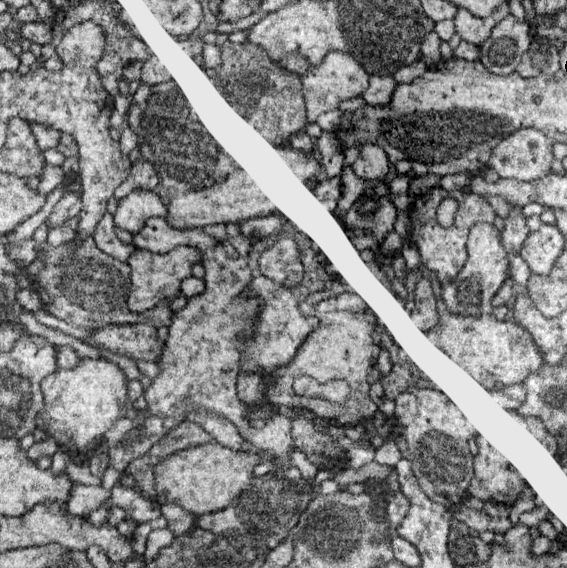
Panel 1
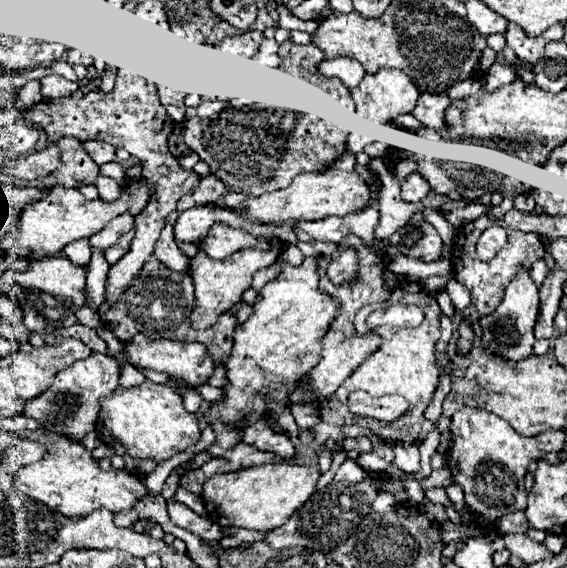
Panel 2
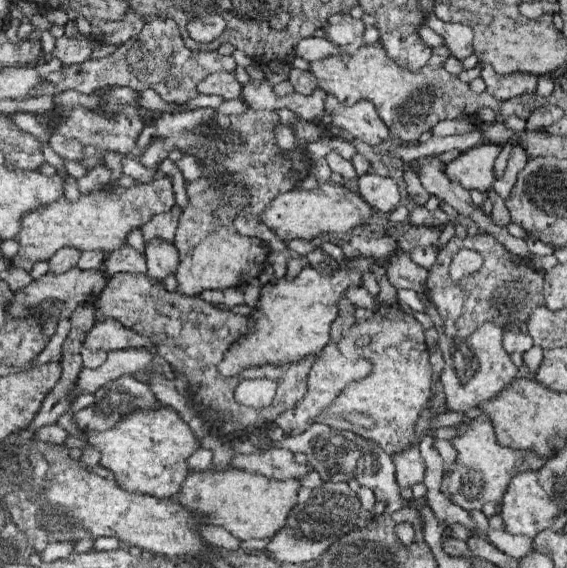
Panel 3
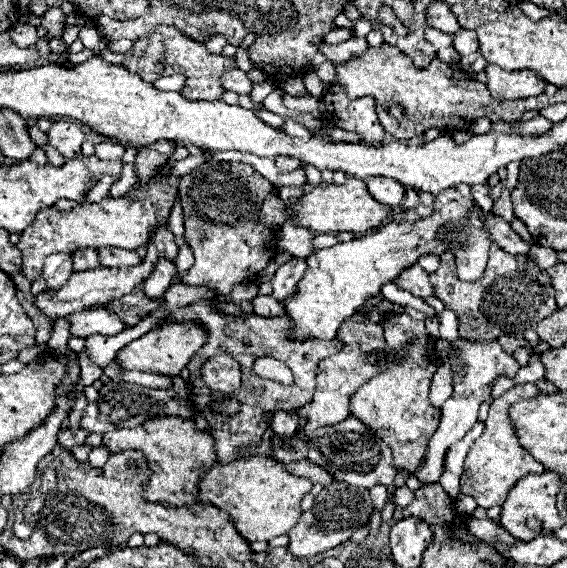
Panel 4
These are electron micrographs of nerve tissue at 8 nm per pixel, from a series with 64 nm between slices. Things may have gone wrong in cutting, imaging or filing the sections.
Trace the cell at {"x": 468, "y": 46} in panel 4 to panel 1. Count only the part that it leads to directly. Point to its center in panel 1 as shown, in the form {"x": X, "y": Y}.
{"x": 437, "y": 10}

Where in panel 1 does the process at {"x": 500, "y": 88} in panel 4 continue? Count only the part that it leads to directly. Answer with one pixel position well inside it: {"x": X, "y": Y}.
{"x": 475, "y": 30}

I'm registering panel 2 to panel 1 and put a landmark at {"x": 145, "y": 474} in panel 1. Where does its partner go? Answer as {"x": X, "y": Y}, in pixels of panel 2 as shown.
{"x": 200, "y": 490}

